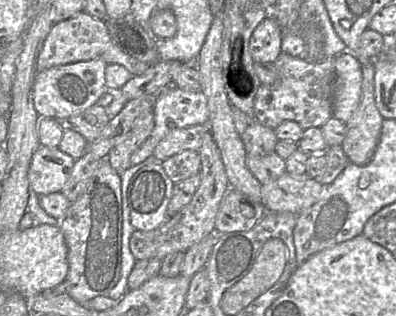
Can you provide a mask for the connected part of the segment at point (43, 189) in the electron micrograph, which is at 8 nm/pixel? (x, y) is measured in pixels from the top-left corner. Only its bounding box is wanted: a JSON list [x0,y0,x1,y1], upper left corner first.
[28,145,74,196]

